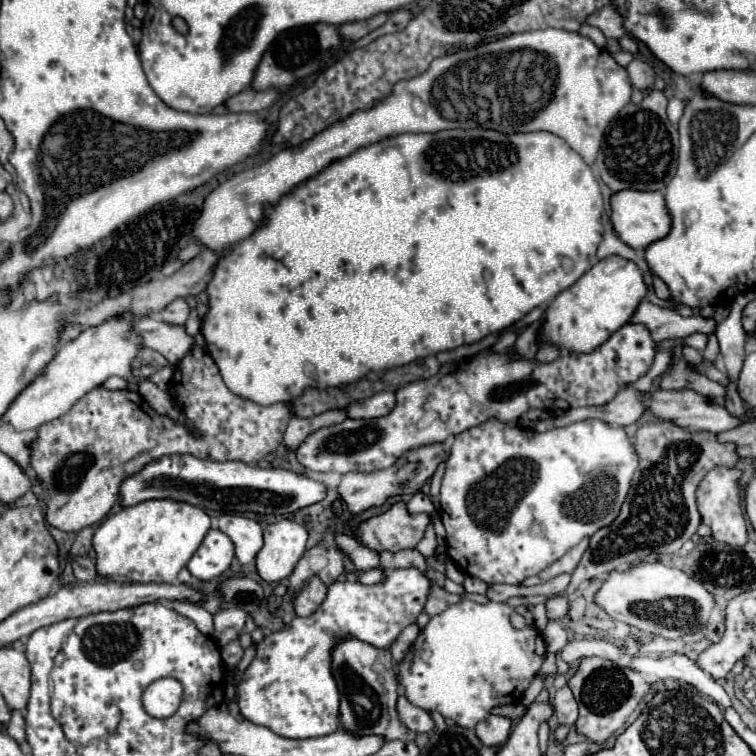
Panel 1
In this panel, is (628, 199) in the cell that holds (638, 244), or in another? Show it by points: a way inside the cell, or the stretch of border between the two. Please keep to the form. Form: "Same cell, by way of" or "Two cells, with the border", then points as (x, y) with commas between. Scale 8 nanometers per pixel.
Same cell, by way of (646, 230)

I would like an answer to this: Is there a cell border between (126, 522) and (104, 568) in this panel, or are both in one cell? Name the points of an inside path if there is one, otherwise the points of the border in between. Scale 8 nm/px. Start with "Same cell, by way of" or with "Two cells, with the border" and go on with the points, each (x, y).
Same cell, by way of (118, 544)

